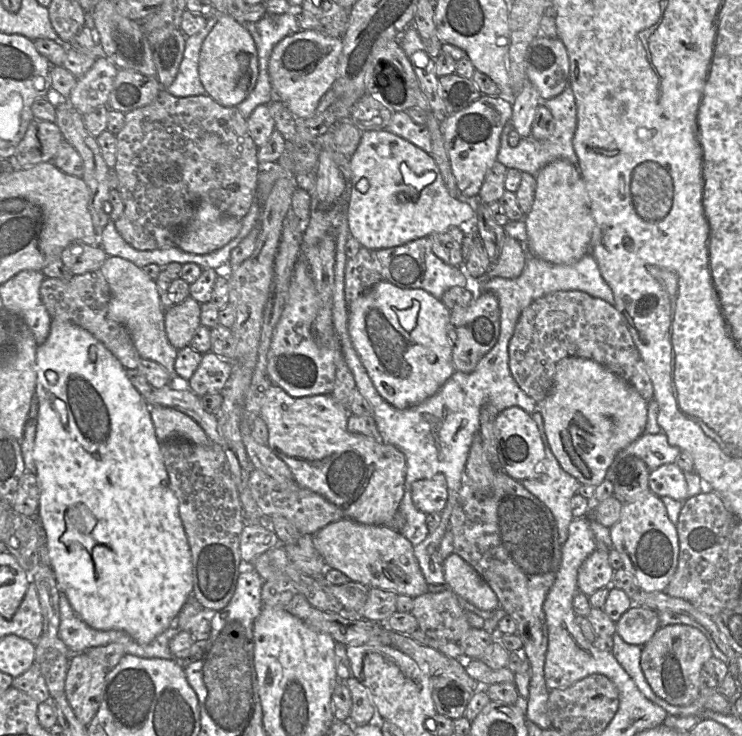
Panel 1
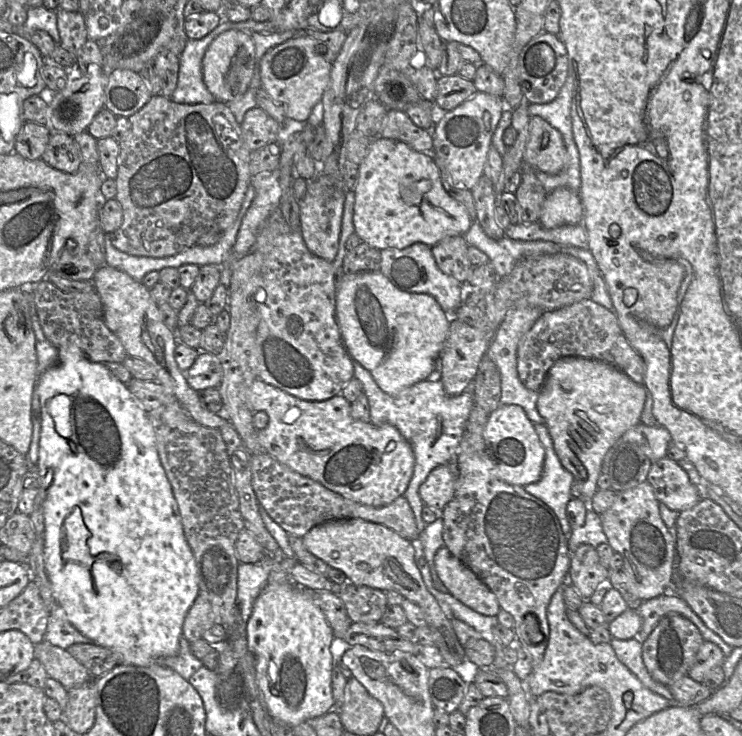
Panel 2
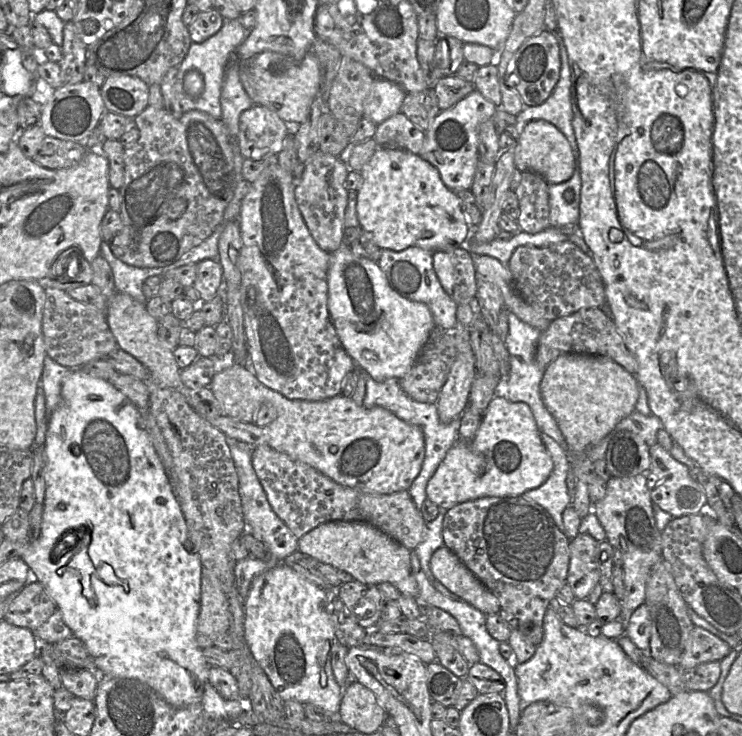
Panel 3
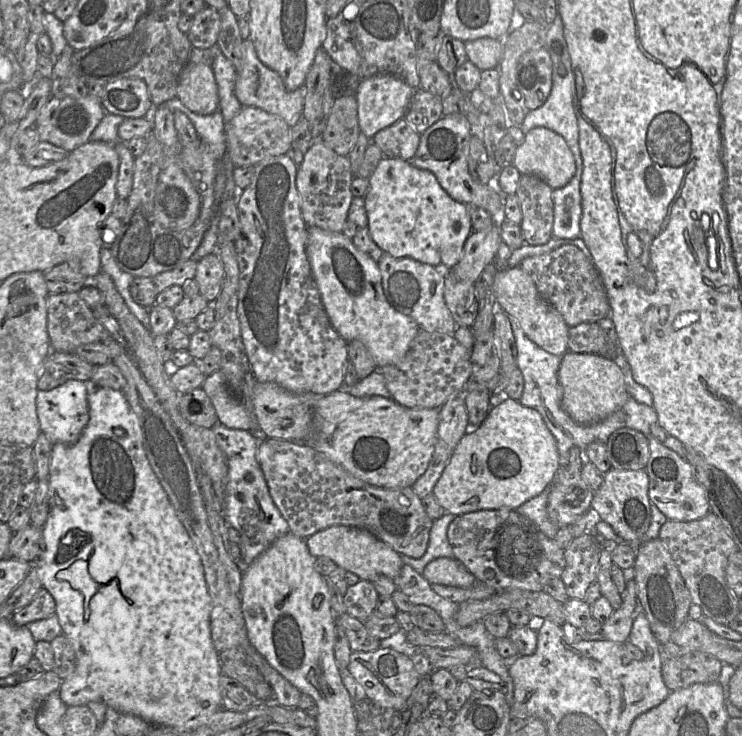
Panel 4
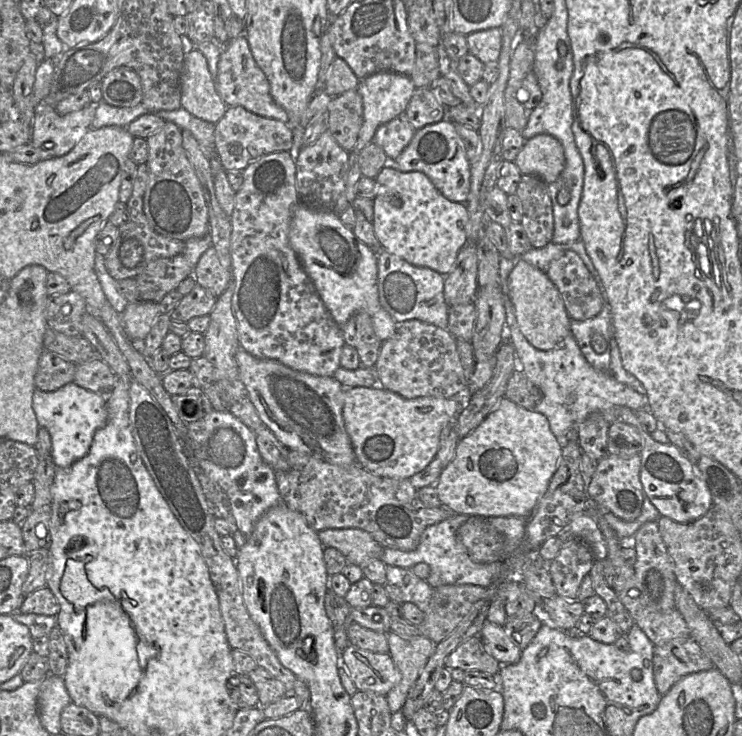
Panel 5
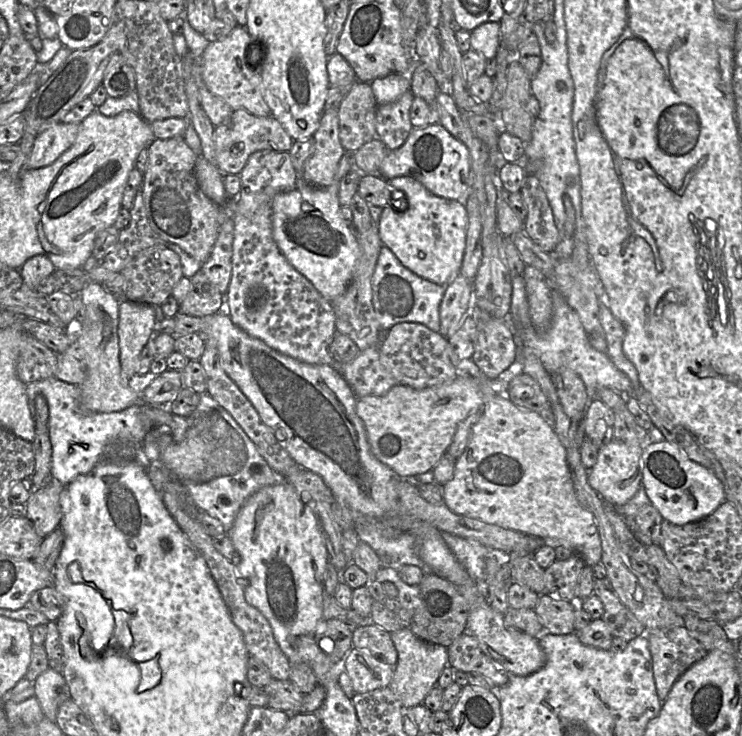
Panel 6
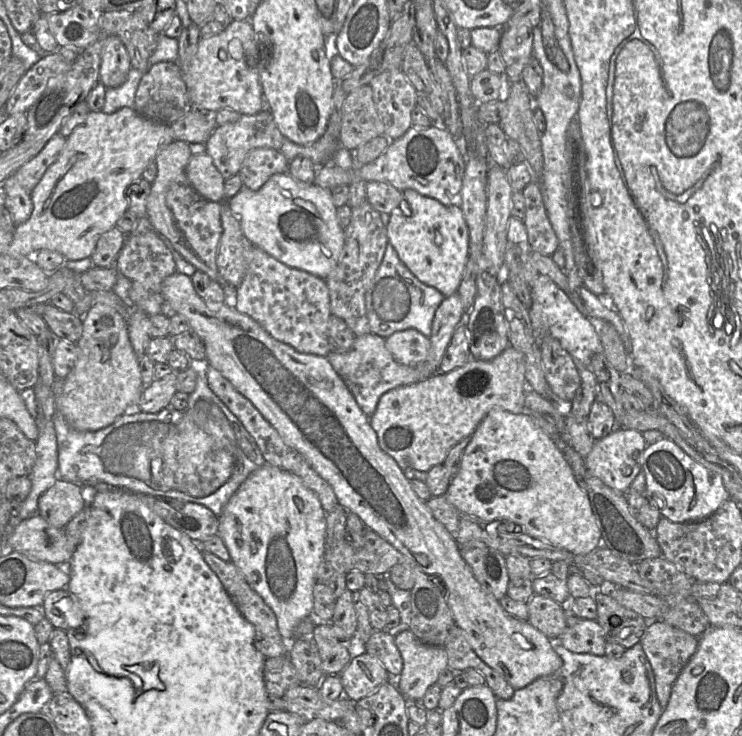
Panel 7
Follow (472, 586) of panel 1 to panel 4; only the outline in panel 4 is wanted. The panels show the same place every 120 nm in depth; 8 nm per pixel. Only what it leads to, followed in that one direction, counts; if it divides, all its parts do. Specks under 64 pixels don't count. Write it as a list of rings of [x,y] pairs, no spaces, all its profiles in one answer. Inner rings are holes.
[[[440,557],[432,560],[424,568],[422,576],[430,583],[470,588],[478,580],[455,558]]]

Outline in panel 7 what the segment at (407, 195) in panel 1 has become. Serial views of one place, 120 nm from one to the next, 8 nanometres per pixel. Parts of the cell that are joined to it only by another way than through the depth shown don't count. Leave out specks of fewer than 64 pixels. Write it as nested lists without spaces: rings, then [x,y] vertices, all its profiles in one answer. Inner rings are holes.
[[[413,189],[402,191],[402,195],[411,214],[403,215],[400,208],[395,208],[389,214],[389,223],[386,226],[388,243],[419,281],[448,297],[458,291],[469,259],[469,231],[462,209],[457,204],[444,205]]]

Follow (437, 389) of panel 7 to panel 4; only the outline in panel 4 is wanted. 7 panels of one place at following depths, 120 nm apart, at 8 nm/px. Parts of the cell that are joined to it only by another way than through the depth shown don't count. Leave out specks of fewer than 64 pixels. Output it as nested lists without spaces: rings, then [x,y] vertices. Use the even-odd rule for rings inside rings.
[[[340,387],[336,391],[318,395],[313,431],[310,439],[305,442],[370,485],[388,489],[412,487],[425,473],[432,459],[439,439],[439,414],[438,408],[408,408],[398,404],[392,398],[355,397]]]

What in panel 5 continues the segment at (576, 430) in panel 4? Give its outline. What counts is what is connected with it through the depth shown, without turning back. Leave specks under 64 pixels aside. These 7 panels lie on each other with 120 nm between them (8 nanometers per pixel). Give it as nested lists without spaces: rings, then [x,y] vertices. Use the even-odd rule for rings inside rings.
[[[504,295],[504,306],[505,337],[510,340],[515,349],[518,366],[541,392],[541,400],[534,411],[547,417],[550,428],[562,447],[569,442],[566,438],[567,431],[571,427],[580,425],[592,413],[600,413],[609,424],[612,424],[619,419],[620,407],[628,407],[633,411],[647,408],[647,395],[641,395],[620,383],[610,372],[594,368],[583,356],[572,333],[552,350],[536,349],[522,334],[508,295]]]

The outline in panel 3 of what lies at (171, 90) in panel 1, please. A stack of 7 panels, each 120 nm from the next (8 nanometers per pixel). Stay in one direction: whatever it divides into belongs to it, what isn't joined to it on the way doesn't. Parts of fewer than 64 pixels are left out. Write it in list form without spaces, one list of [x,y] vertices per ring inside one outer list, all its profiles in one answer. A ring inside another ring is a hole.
[[[238,19],[225,20],[221,29],[216,34],[202,43],[191,43],[187,55],[178,66],[175,82],[175,96],[184,112],[198,110],[209,114],[215,119],[221,119],[220,97],[224,71],[227,64],[234,57],[236,48],[248,35],[249,30],[244,28]],[[191,70],[199,71],[204,79],[204,91],[198,98],[191,97],[183,89],[183,78],[185,74]]]

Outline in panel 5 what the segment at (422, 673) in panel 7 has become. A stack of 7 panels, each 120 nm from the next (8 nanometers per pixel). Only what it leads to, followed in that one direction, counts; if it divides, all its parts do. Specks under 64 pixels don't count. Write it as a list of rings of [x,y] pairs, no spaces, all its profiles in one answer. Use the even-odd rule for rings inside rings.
[[[394,632],[387,634],[389,654],[400,672],[400,681],[386,695],[392,713],[401,711],[413,687],[437,644],[422,636],[402,637]]]

